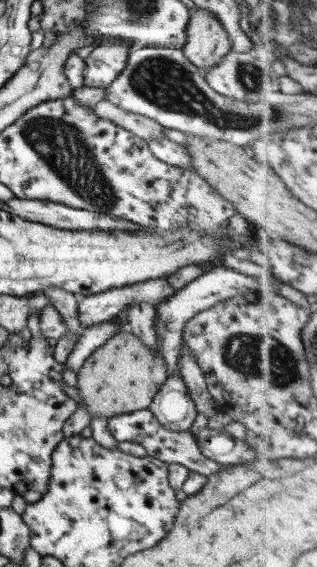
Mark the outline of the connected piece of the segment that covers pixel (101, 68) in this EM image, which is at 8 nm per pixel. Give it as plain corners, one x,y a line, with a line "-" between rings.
106,40
84,59
84,84
88,88
108,88
110,83
126,68
129,51
126,42

